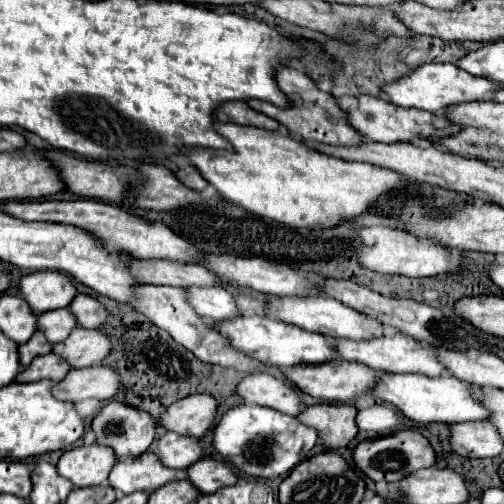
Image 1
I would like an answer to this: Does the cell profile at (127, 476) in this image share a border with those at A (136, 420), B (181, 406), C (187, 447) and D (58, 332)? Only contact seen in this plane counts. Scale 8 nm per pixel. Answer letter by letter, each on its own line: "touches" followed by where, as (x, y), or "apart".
A: touches (134, 456)
B: apart
C: touches (165, 464)
D: apart

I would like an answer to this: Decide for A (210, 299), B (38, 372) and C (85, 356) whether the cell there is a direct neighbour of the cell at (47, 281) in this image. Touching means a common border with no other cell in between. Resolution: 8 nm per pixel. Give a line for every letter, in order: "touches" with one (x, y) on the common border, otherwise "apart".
A: apart
B: apart
C: apart

